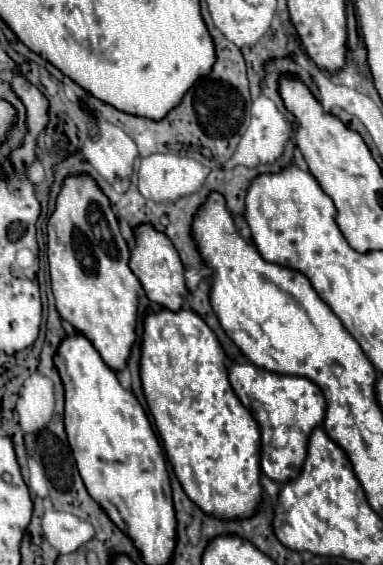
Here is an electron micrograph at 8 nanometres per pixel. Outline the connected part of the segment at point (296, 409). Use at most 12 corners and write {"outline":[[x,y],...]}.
{"outline":[[233,364],[261,432],[261,470],[295,478],[325,418],[317,384]]}

